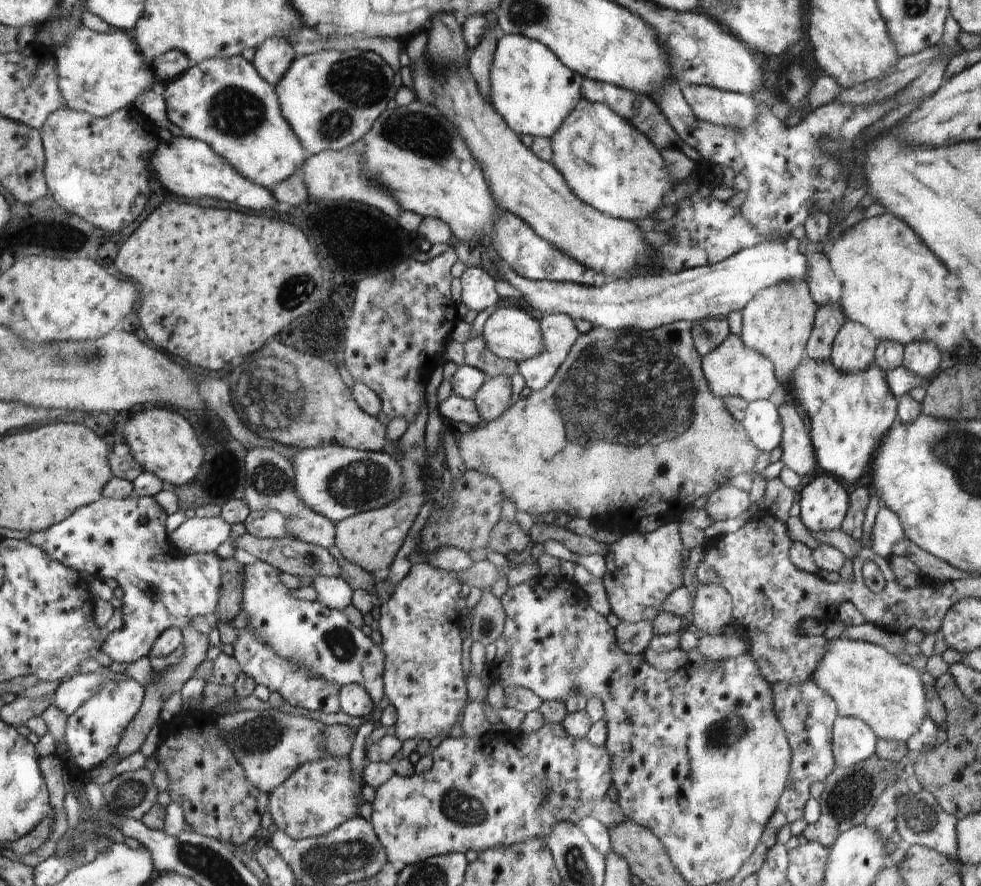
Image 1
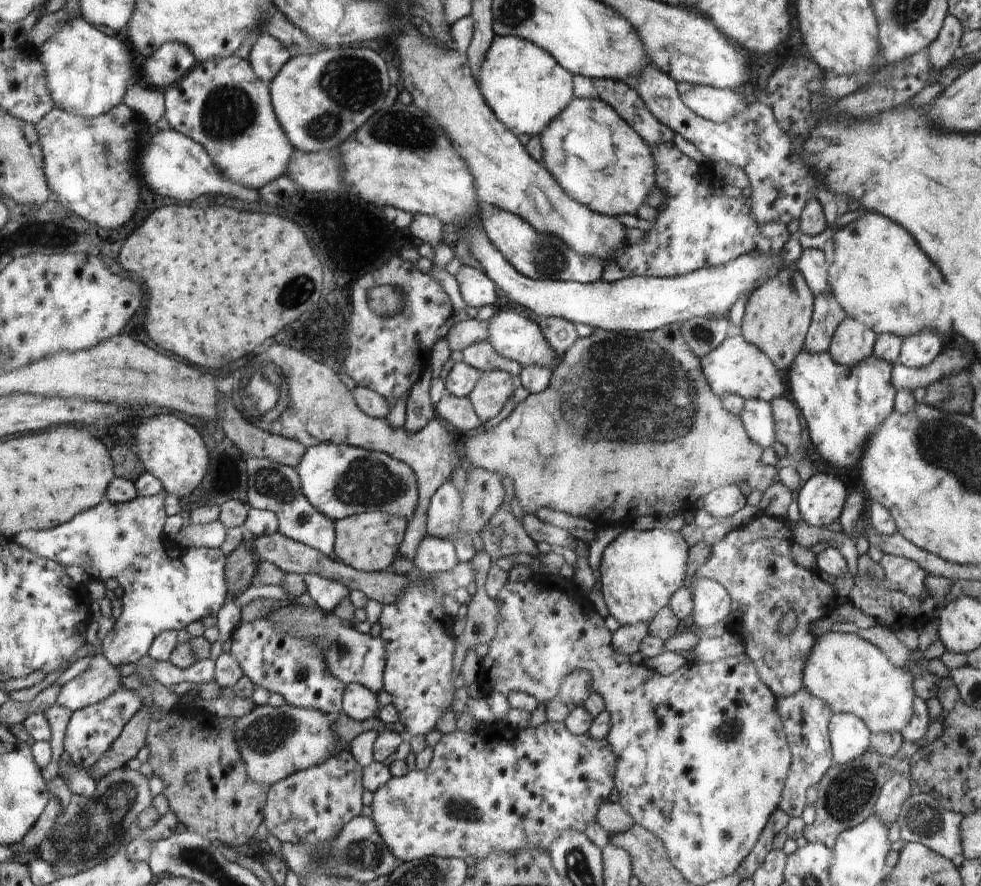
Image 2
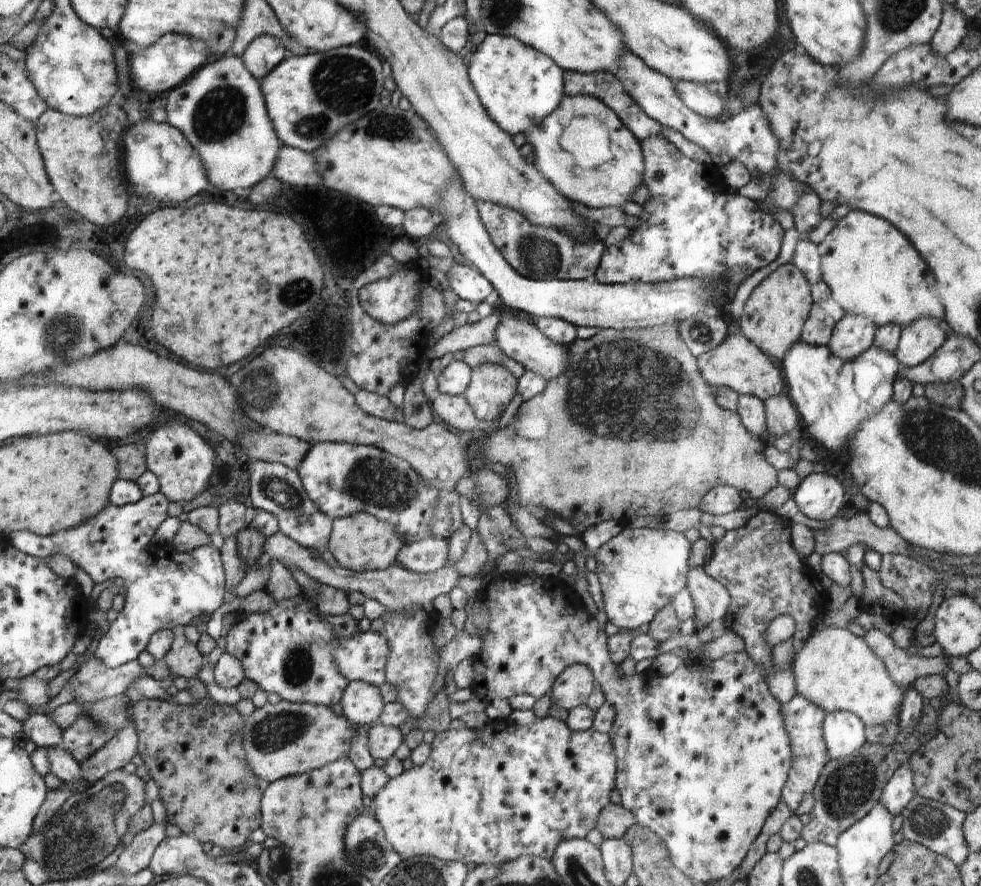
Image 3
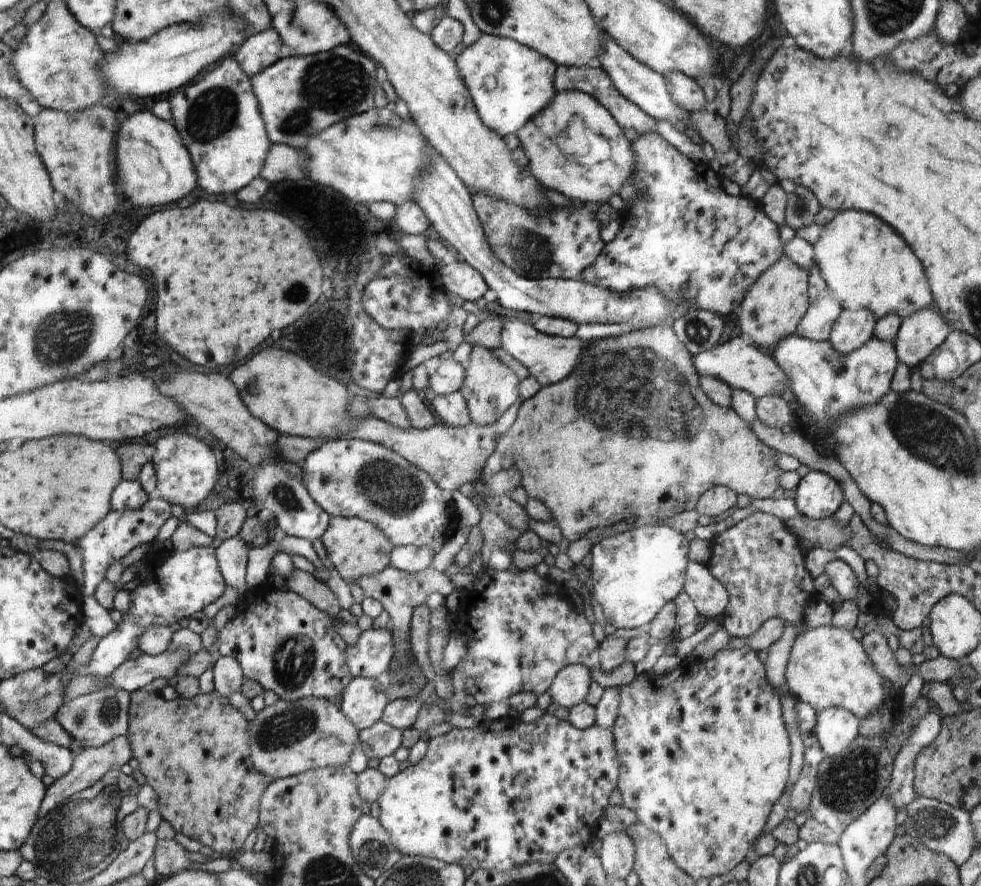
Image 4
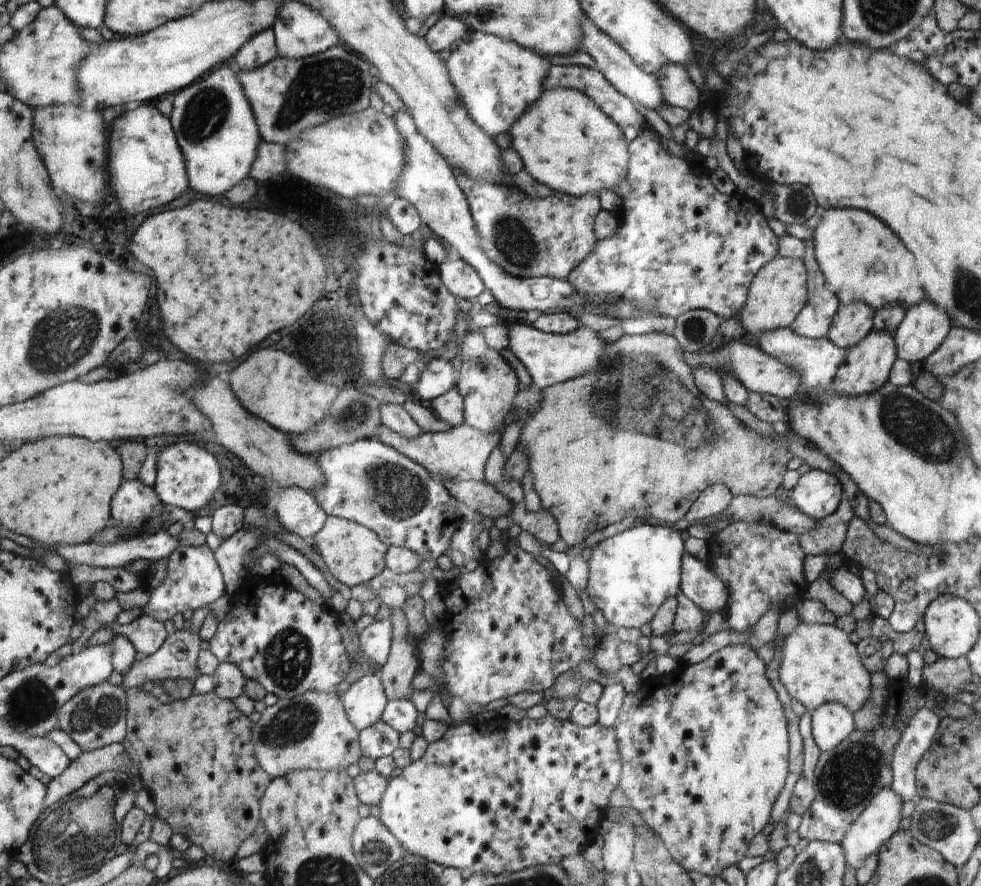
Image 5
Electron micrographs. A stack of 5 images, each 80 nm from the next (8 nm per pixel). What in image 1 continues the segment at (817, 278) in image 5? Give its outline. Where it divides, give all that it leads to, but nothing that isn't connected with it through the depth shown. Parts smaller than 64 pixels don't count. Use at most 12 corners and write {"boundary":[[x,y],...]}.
{"boundary":[[817,305],[805,348],[808,358],[830,358],[845,321],[838,305]]}

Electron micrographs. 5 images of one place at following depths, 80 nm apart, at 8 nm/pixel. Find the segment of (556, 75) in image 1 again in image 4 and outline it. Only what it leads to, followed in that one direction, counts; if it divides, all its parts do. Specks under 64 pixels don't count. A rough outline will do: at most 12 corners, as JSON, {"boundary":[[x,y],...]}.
{"boundary":[[482,33],[454,60],[502,137],[556,96],[558,64]]}

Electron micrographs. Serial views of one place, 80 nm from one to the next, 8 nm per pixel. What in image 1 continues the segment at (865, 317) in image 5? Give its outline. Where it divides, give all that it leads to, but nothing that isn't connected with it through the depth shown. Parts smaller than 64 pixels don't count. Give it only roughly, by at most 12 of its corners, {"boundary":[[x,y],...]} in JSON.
{"boundary":[[846,320],[829,359],[857,373],[874,364],[878,343],[862,323]]}

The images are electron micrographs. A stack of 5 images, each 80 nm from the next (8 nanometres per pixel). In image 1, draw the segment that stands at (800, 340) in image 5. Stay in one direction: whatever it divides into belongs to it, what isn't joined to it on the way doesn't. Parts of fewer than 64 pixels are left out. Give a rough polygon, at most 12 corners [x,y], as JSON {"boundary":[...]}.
{"boundary":[[806,359],[795,403],[824,472],[870,470],[898,399],[875,362]]}

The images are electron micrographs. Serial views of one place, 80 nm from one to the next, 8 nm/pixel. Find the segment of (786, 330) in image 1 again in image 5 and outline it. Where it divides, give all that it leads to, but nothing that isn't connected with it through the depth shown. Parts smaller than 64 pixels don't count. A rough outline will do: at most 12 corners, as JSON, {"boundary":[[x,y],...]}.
{"boundary":[[776,255],[741,309],[747,339],[789,327],[807,303],[802,259]]}

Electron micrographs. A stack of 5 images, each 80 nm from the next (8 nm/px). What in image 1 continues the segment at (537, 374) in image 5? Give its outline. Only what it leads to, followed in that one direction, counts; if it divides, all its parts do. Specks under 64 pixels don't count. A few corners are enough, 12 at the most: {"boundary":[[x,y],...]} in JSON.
{"boundary":[[496,309],[481,337],[490,352],[519,363],[545,350],[540,322]]}

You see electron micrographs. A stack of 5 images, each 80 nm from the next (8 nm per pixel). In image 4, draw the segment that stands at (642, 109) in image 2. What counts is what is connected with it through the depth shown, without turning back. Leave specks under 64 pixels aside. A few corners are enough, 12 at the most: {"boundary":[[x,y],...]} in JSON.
{"boundary":[[558,66],[556,92],[592,95],[618,124],[636,134],[656,132],[656,120],[630,102],[607,72]]}

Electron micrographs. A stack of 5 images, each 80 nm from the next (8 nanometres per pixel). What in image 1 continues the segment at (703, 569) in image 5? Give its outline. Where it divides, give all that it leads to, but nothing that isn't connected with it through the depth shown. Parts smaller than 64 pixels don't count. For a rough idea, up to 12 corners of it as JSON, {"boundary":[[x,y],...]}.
{"boundary":[[698,584],[692,623],[704,634],[731,625],[725,586]]}

